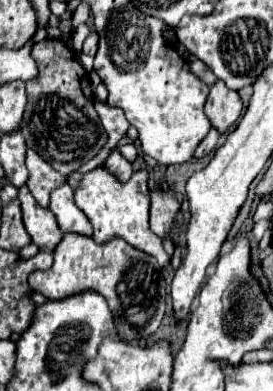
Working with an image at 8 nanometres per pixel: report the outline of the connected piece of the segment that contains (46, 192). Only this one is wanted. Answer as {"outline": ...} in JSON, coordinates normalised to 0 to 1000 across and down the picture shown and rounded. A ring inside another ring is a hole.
{"outline":[[[103,384],[95,425],[110,435],[103,481],[110,481],[117,501],[132,506],[132,517],[147,527],[176,532],[190,486],[205,486],[205,476],[227,476],[242,465],[242,455],[220,440],[190,435],[190,425],[176,425],[176,414],[161,414],[125,384]]]}

